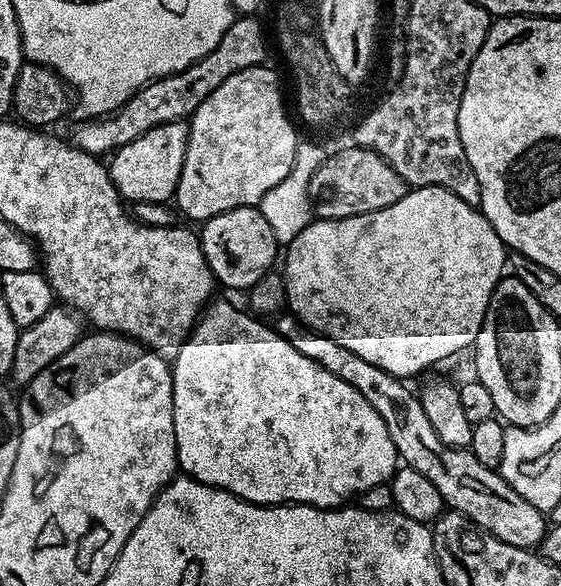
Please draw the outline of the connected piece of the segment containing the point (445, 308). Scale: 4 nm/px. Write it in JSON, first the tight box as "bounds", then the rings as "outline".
{"bounds":[284,187,504,377],"outline":[[[433,187],[411,188],[404,199],[392,203],[392,207],[384,207],[380,213],[365,213],[331,221],[311,220],[310,225],[304,227],[304,231],[300,231],[300,235],[296,235],[296,239],[290,242],[284,253],[284,261],[285,257],[284,276],[288,291],[286,304],[289,312],[317,333],[336,339],[340,347],[348,347],[355,355],[360,355],[360,359],[367,358],[368,363],[381,365],[384,371],[394,377],[407,375],[406,373],[422,373],[426,369],[425,365],[436,364],[438,357],[452,356],[454,349],[469,350],[478,337],[478,326],[484,323],[486,302],[490,300],[495,285],[504,276],[504,246],[492,223],[488,223],[484,214],[475,206],[464,203],[464,199],[460,199],[452,191]]]}

